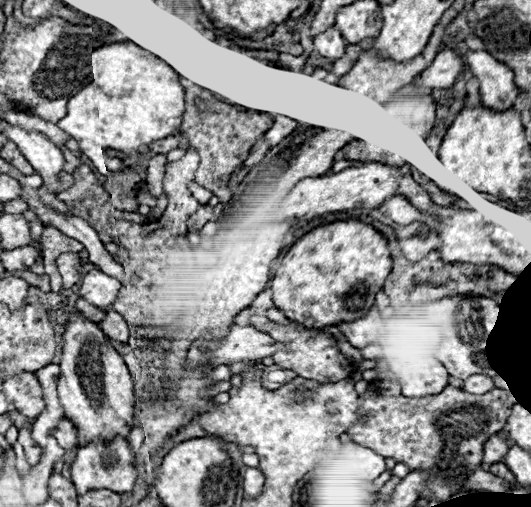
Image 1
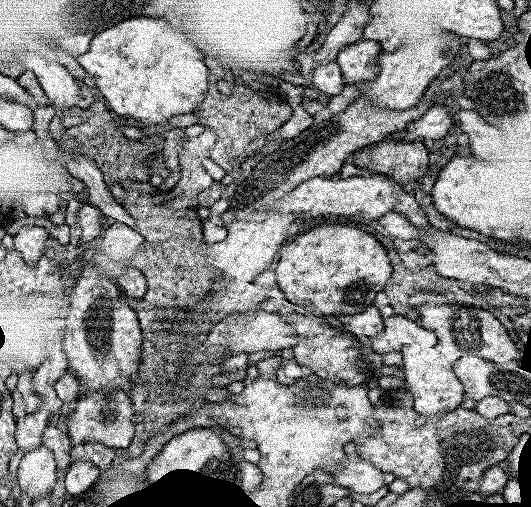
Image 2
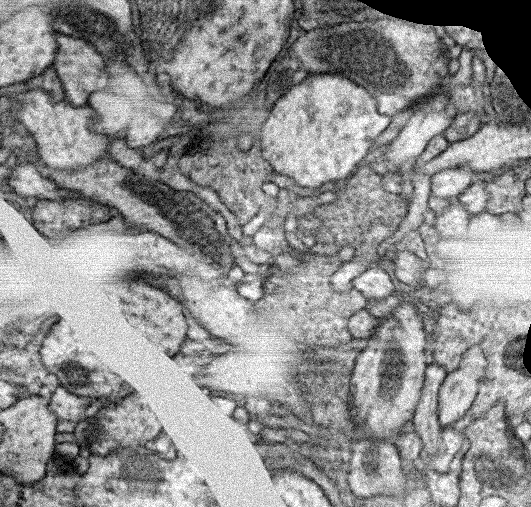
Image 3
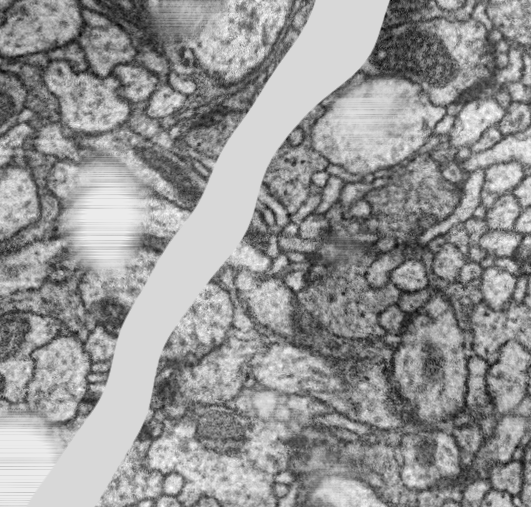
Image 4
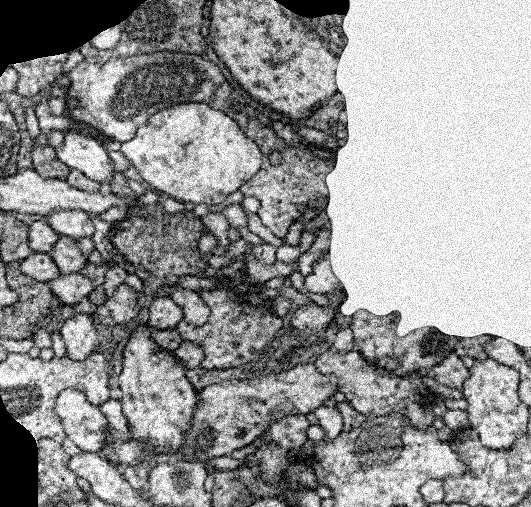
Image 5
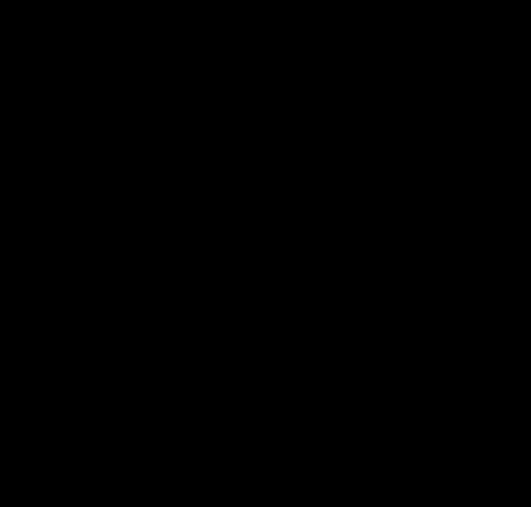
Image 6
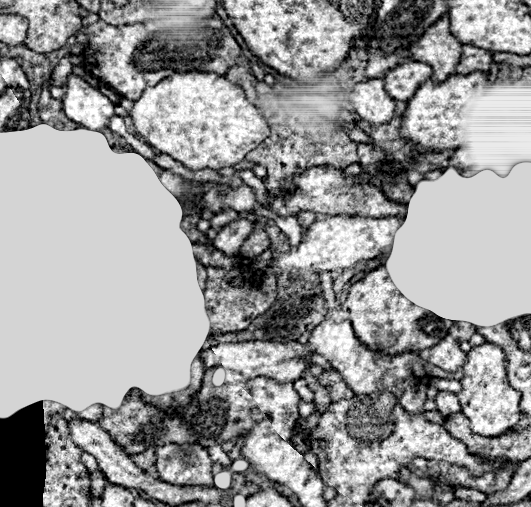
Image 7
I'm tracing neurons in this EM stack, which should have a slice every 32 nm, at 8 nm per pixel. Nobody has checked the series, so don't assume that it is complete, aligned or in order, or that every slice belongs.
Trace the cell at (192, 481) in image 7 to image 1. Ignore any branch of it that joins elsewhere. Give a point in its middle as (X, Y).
(102, 465)

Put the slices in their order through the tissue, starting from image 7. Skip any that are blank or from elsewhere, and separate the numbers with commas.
7, 5, 4, 3, 2, 1

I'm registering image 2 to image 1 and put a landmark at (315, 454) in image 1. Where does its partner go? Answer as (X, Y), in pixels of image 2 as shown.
(316, 460)

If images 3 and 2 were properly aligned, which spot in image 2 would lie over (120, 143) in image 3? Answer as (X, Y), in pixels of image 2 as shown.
(347, 90)

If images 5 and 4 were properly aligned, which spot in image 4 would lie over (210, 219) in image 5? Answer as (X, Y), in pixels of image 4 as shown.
(358, 188)

